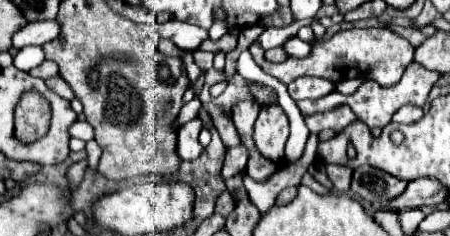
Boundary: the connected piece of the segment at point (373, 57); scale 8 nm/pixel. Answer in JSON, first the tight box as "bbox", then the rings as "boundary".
{"bbox":[250,27,414,85],"boundary":[[[374,27],[374,29],[346,29],[338,31],[326,41],[318,41],[312,45],[312,51],[304,59],[288,57],[282,63],[268,63],[263,54],[263,49],[254,42],[250,47],[255,62],[272,77],[276,77],[282,83],[292,83],[298,77],[312,75],[322,77],[332,83],[338,83],[342,79],[366,79],[366,81],[378,81],[380,85],[394,85],[400,81],[406,65],[414,57],[414,47],[408,43],[408,39],[400,37],[396,31],[388,27]]]}

